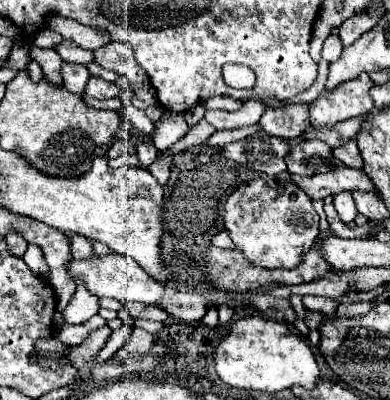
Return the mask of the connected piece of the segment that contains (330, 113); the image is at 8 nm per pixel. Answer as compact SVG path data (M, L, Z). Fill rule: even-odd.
M360 74L358 80L346 82L346 86L338 86L330 98L318 96L316 102L310 104L310 122L312 126L334 126L342 120L364 116L372 112L374 104L370 98L370 88L374 82L368 74Z

